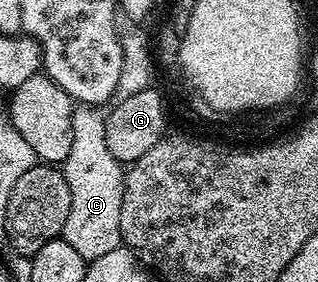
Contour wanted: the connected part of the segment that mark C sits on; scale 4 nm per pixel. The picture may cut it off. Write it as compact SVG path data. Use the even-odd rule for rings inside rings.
M78 105L72 114L71 151L61 171L71 192L71 211L62 230L62 238L87 261L99 259L119 246L121 241L121 196L124 183L122 163L107 148L104 107Z

